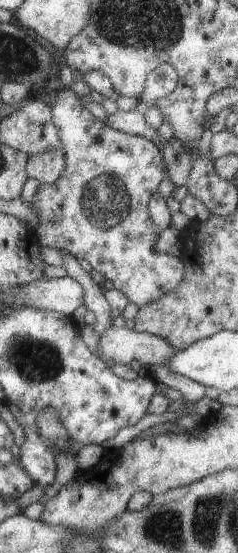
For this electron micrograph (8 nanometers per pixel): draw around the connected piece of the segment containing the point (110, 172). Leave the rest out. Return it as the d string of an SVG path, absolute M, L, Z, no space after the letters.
M69 87L55 96L51 116L64 150L65 166L54 182L39 184L32 196L31 205L39 220L37 238L42 247L62 249L87 268L98 271L140 309L174 290L183 279L183 263L179 256L155 250L156 233L152 231L152 221L148 219L148 197L165 176L163 157L158 153L158 146L150 140L112 129L90 115L78 103L85 97L78 97Z

